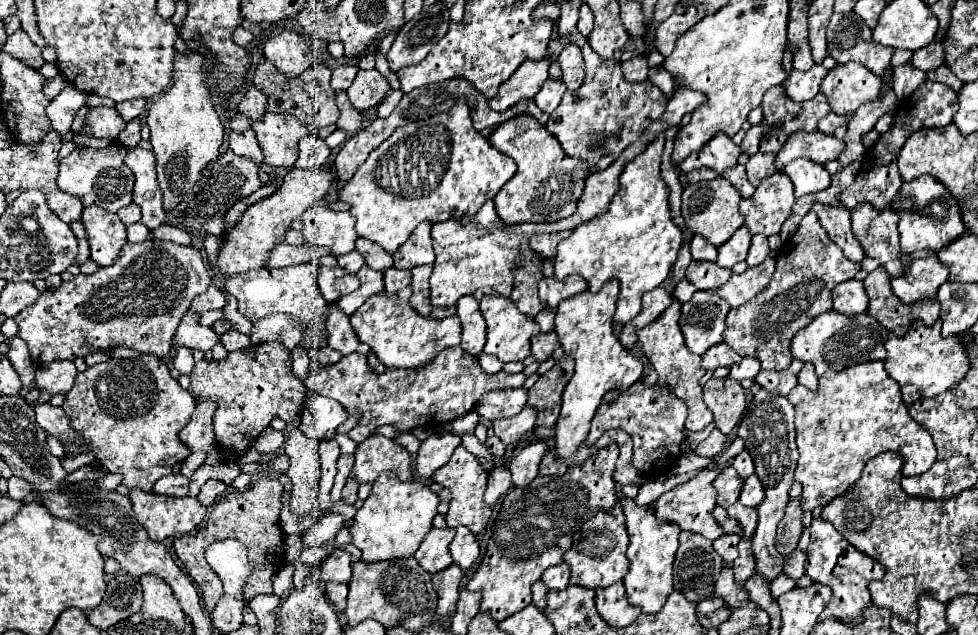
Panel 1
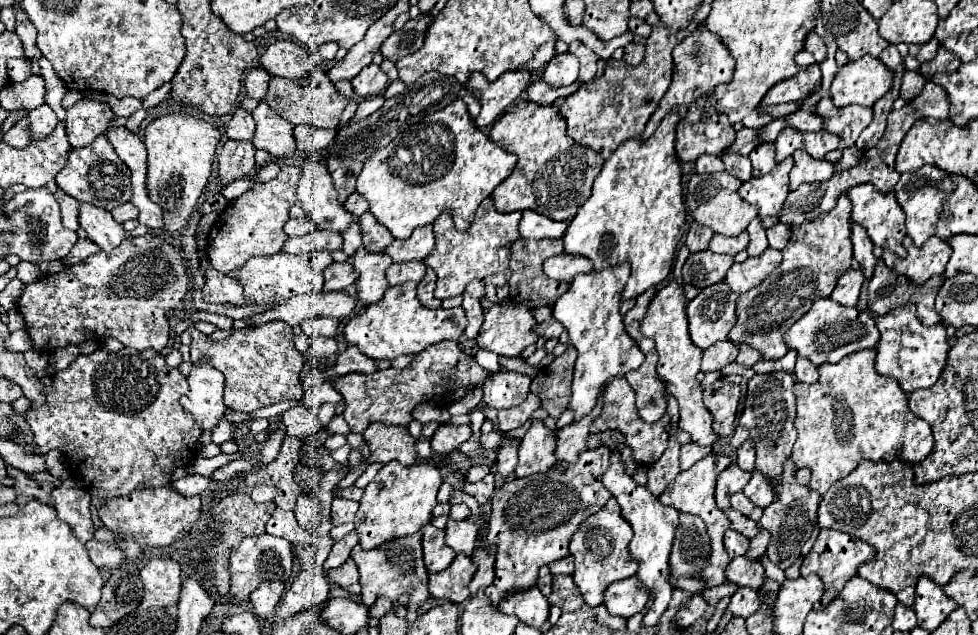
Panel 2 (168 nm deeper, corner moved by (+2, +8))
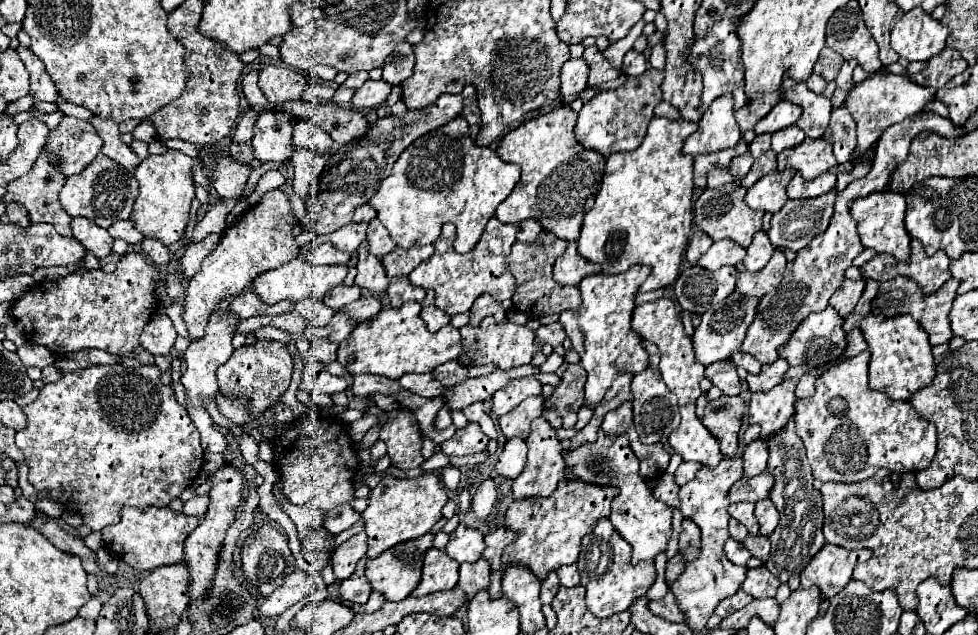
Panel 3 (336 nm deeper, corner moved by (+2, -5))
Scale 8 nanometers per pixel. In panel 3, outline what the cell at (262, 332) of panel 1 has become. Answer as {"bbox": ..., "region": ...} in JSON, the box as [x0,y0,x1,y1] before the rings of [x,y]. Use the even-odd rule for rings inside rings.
{"bbox":[344,295,382,323],"region":[[[370,295],[370,297],[362,297],[350,305],[346,305],[344,309],[352,319],[356,319],[356,323],[366,321],[368,317],[376,317],[382,311],[382,299],[378,295]]]}

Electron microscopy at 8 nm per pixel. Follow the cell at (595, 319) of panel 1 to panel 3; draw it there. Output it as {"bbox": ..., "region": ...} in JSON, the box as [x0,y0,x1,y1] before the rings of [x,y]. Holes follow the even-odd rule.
{"bbox":[560,265,650,407],"region":[[[634,265],[626,273],[618,275],[604,275],[596,273],[590,277],[584,277],[580,281],[580,293],[582,293],[582,305],[572,311],[560,313],[560,323],[566,329],[568,339],[572,341],[572,349],[578,351],[582,367],[588,371],[586,381],[586,405],[596,407],[606,389],[610,389],[612,381],[620,373],[640,373],[648,365],[648,353],[642,345],[642,337],[632,329],[630,319],[634,311],[634,299],[640,289],[640,285],[648,279],[650,267],[646,265]]]}

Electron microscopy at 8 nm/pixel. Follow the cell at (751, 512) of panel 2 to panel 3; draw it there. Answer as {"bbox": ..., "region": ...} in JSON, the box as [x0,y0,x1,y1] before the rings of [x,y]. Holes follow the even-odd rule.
{"bbox":[728,503,760,535],"region":[[[732,503],[728,507],[728,513],[730,513],[730,517],[738,519],[750,531],[750,535],[758,535],[760,527],[754,517],[754,503]]]}

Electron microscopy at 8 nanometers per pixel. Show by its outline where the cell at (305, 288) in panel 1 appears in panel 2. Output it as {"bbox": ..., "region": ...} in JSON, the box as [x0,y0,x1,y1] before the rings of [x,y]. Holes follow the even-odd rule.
{"bbox":[236,250,332,306],"region":[[[314,250],[298,256],[292,256],[286,252],[278,252],[272,256],[254,256],[242,266],[242,270],[236,272],[236,280],[242,284],[246,298],[250,298],[254,304],[278,306],[290,300],[292,296],[322,292],[322,284],[324,284],[322,272],[330,262],[332,258],[326,250]]]}

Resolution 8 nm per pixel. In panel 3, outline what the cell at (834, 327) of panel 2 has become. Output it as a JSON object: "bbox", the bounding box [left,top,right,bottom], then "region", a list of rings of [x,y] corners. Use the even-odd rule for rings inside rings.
{"bbox":[780,307,846,367],"region":[[[826,307],[820,313],[812,313],[804,319],[804,323],[792,333],[792,339],[782,345],[780,357],[786,359],[790,365],[810,365],[810,367],[822,367],[832,359],[838,359],[846,349],[846,333],[842,329],[842,317],[838,317],[838,311],[834,307]]]}

